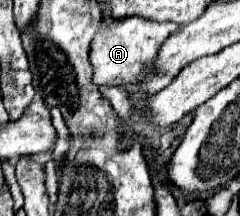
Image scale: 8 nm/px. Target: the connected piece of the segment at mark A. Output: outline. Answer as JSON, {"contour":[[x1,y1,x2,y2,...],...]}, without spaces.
{"contour":[[129,16,119,24,105,24,91,42,89,60,93,66,93,84,97,86,125,86,137,84,147,76,147,66,155,60,161,42,179,28,173,22,153,22,141,16]]}

